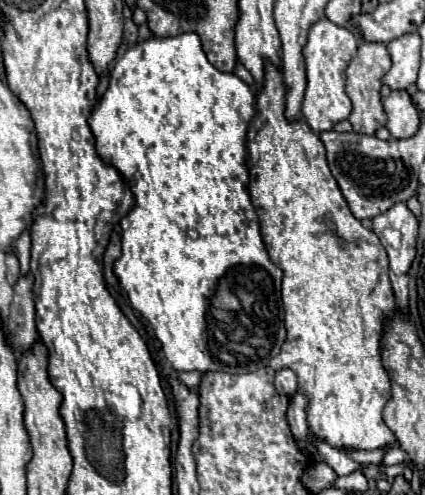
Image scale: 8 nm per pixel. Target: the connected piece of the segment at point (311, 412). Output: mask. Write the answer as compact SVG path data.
M266 65L266 81L262 91L256 97L256 107L258 107L258 115L252 119L250 129L248 129L248 137L246 137L246 167L250 173L250 197L252 197L252 205L258 213L260 219L260 233L268 251L270 261L274 261L274 265L278 265L284 271L284 283L282 283L282 303L284 303L284 311L286 311L286 331L288 337L282 345L282 351L270 361L272 369L282 369L282 367L290 367L296 375L298 375L298 387L308 395L308 425L312 429L312 433L326 441L332 447L342 447L342 445L350 445L350 447L358 447L358 449L380 449L388 443L394 443L396 437L394 433L386 427L384 419L382 419L382 409L386 407L388 399L390 399L390 377L382 365L382 333L384 333L384 323L388 319L394 317L396 313L396 303L394 303L394 291L392 291L392 283L390 283L390 269L388 269L388 253L384 249L384 245L380 243L378 235L370 229L364 229L362 223L352 215L336 179L330 173L328 161L326 161L326 149L320 141L318 135L312 133L312 129L306 125L304 119L286 119L284 109L286 109L286 83L282 77L280 69L274 69L274 65Z

